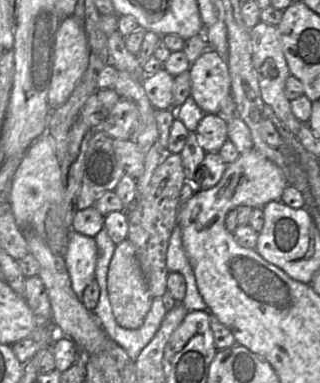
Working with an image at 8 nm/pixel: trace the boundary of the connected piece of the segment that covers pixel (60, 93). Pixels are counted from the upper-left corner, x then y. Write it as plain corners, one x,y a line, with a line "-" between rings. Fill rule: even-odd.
63,17
56,33
53,74
47,96
50,110
71,95
89,61
87,35
82,18

